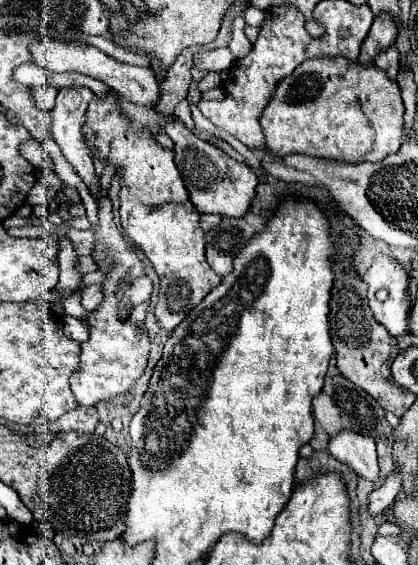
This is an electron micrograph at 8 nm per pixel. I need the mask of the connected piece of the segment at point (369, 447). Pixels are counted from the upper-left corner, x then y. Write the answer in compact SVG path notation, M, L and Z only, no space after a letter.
M339 430L329 438L329 452L339 462L349 464L359 476L367 480L379 480L375 440L371 436L351 430Z

